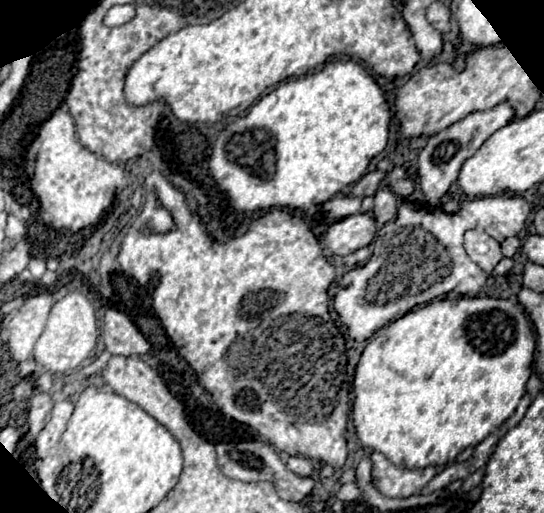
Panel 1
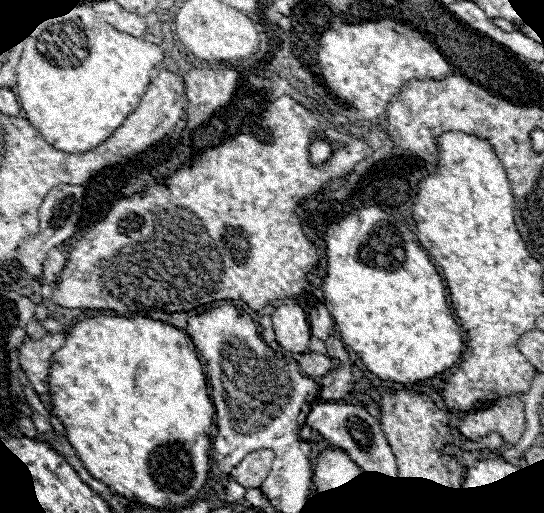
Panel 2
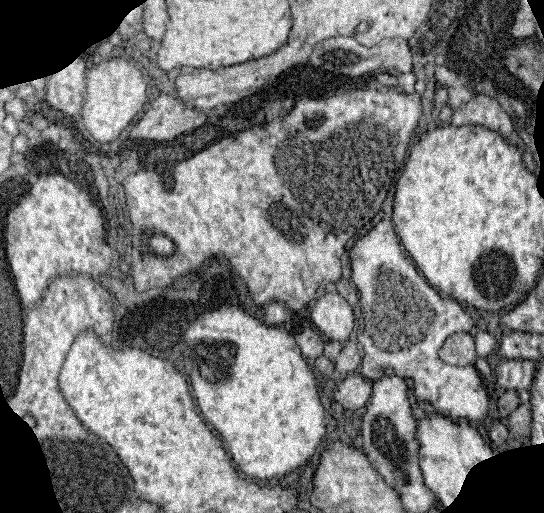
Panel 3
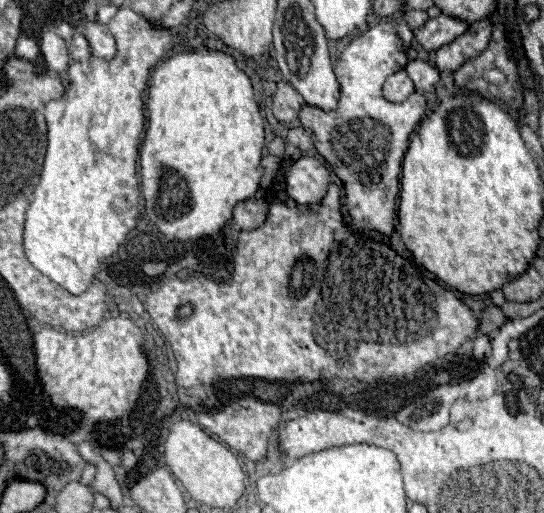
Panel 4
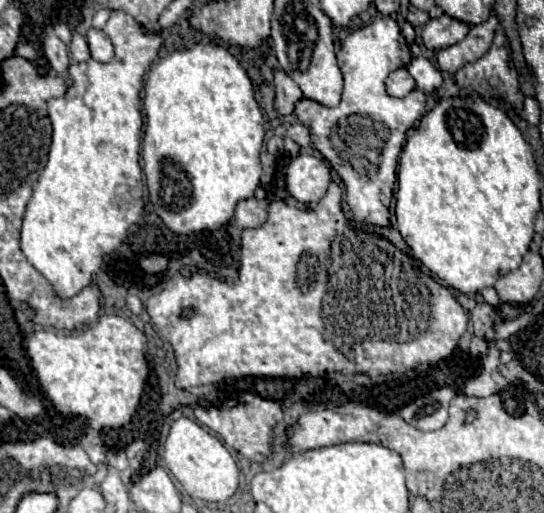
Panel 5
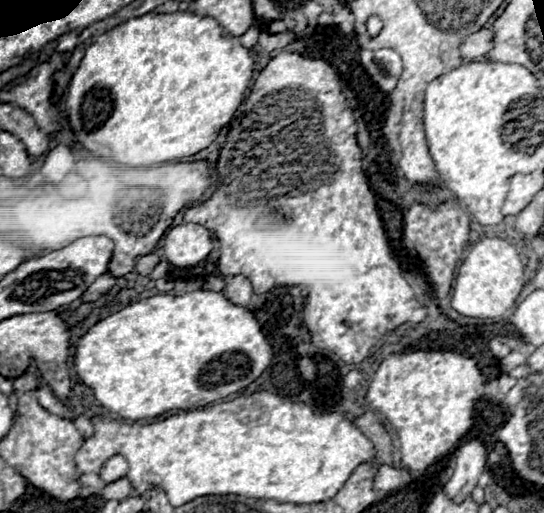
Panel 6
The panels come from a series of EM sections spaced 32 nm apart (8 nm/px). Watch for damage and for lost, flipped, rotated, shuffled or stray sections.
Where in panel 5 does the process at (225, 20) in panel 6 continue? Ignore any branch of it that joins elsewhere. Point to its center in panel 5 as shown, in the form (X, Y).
(520, 287)

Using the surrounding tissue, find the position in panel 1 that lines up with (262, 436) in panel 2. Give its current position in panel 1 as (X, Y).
(454, 246)

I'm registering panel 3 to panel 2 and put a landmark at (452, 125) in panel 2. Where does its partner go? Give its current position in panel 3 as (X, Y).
(69, 341)

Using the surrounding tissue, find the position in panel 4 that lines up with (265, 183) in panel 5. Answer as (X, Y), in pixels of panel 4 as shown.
(266, 185)

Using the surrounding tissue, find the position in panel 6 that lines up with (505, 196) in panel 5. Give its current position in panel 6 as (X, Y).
(152, 47)

